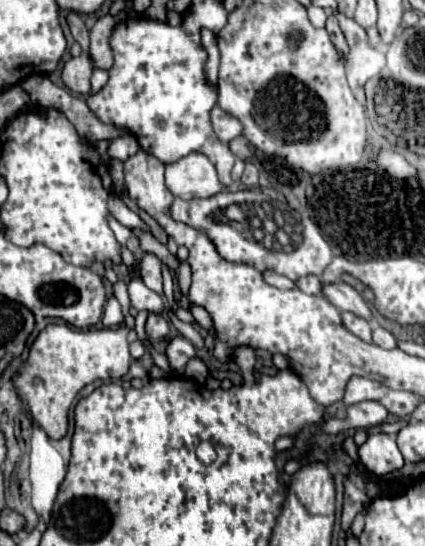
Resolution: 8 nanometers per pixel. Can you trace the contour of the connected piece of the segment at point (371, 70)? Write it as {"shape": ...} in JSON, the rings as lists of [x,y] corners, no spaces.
{"shape":[[[339,23],[349,43],[349,55],[345,57],[347,81],[351,87],[365,85],[371,77],[377,77],[385,65],[385,55],[373,49],[365,39],[365,29],[357,23]]]}

